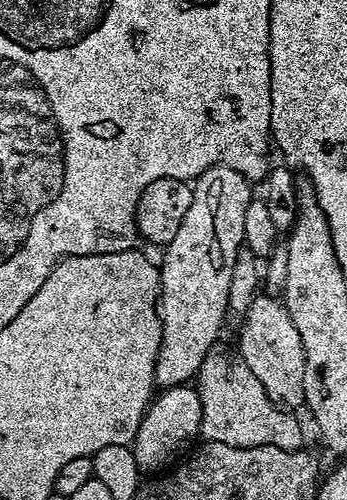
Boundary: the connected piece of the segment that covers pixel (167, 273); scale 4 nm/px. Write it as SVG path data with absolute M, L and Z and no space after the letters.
M213 166L193 186L191 208L187 208L187 216L183 216L183 224L179 224L179 232L175 232L175 240L164 247L165 259L160 259L161 293L159 309L161 312L161 343L155 364L155 383L158 387L183 386L196 379L203 360L214 353L217 337L221 334L221 325L225 316L230 313L228 306L228 288L231 283L231 272L235 263L236 250L245 240L243 232L243 216L247 216L247 204L254 201L249 179L244 178L235 168Z

